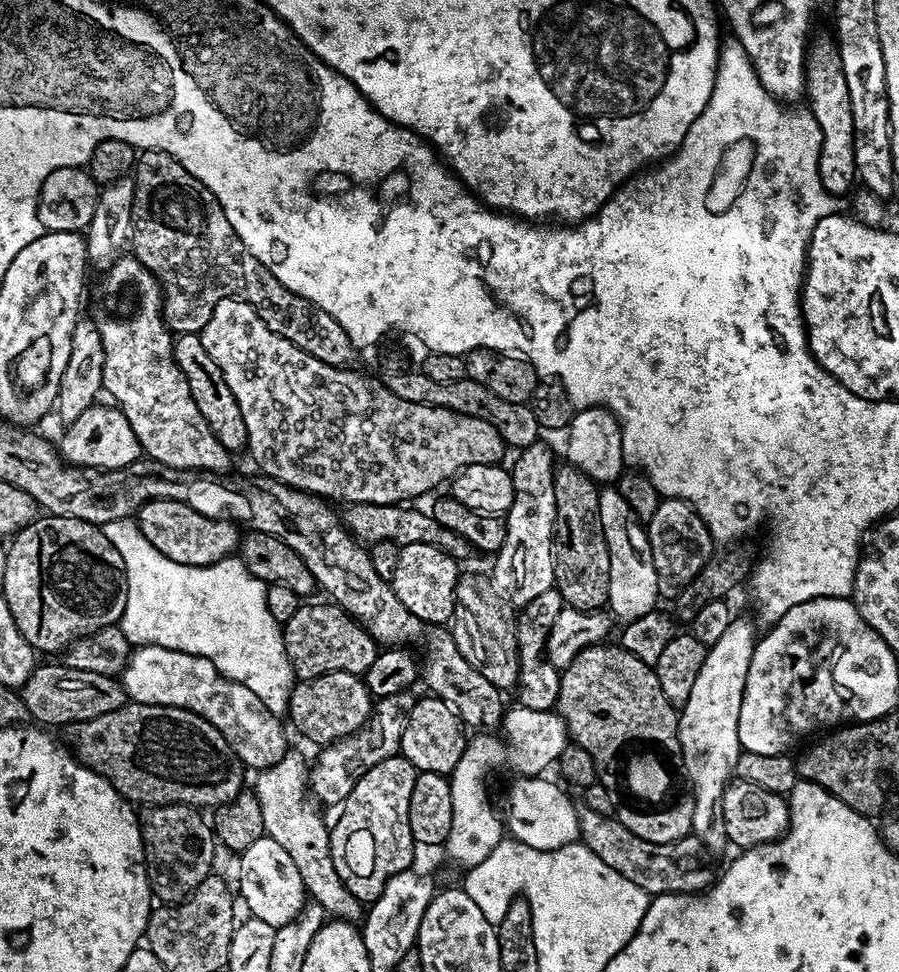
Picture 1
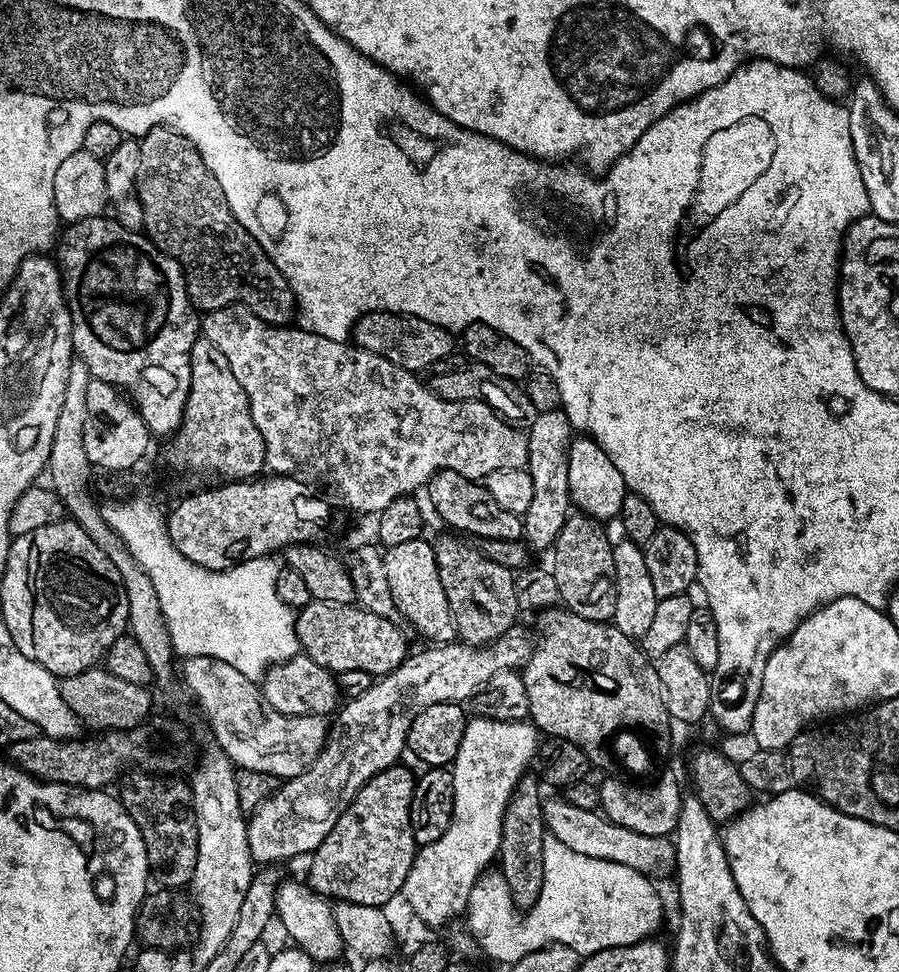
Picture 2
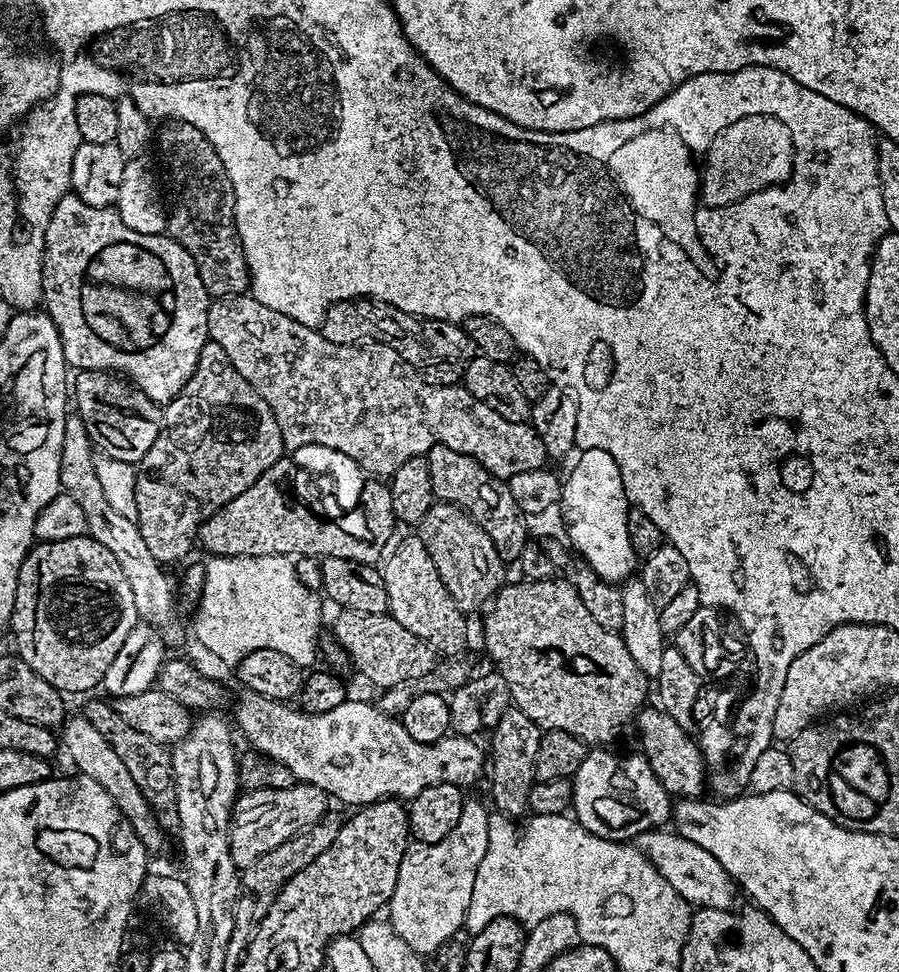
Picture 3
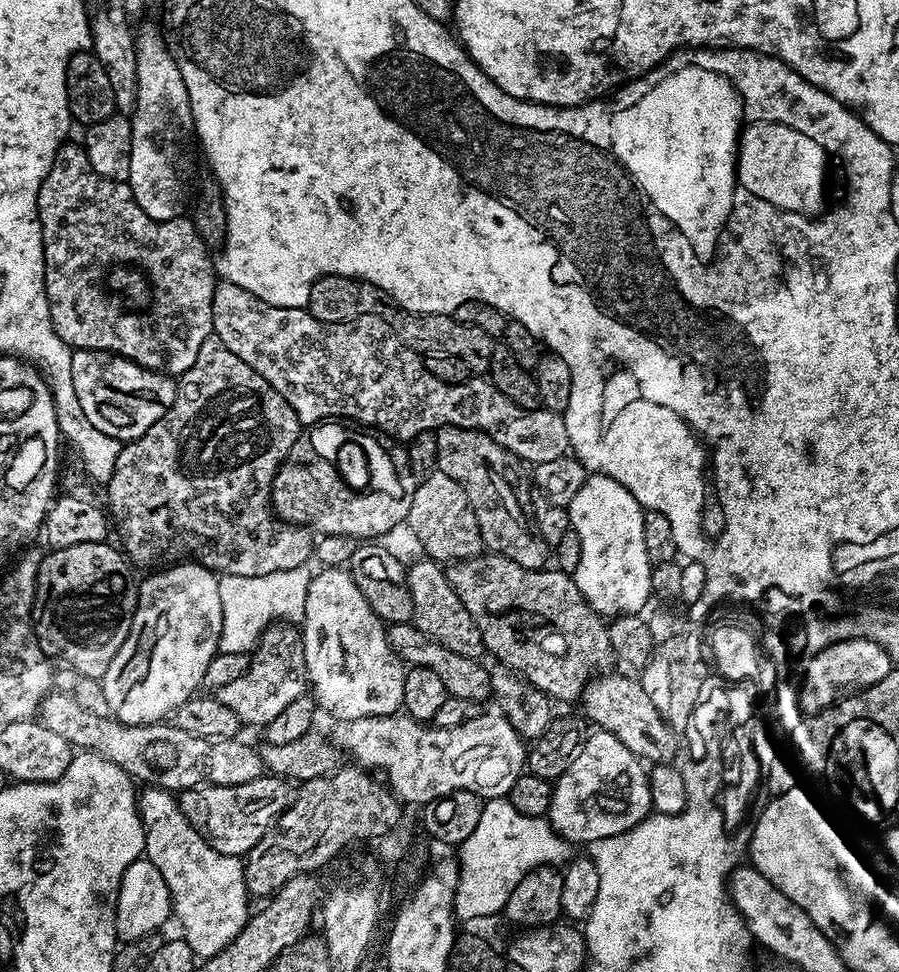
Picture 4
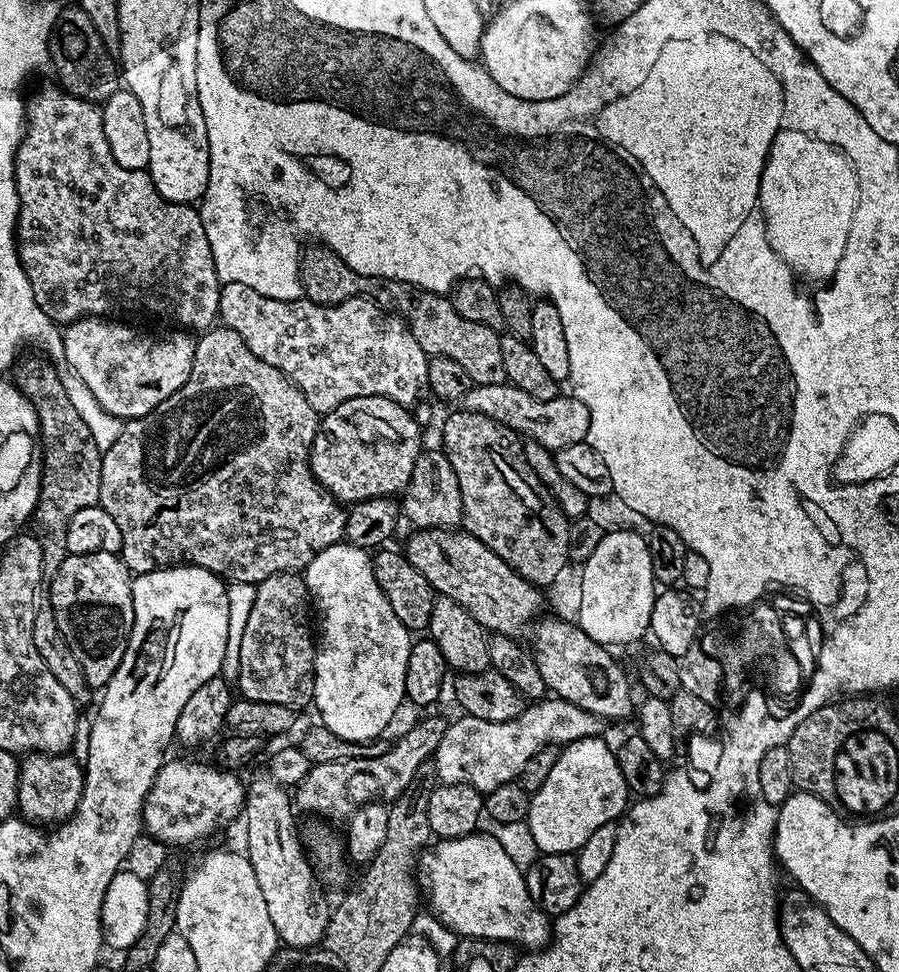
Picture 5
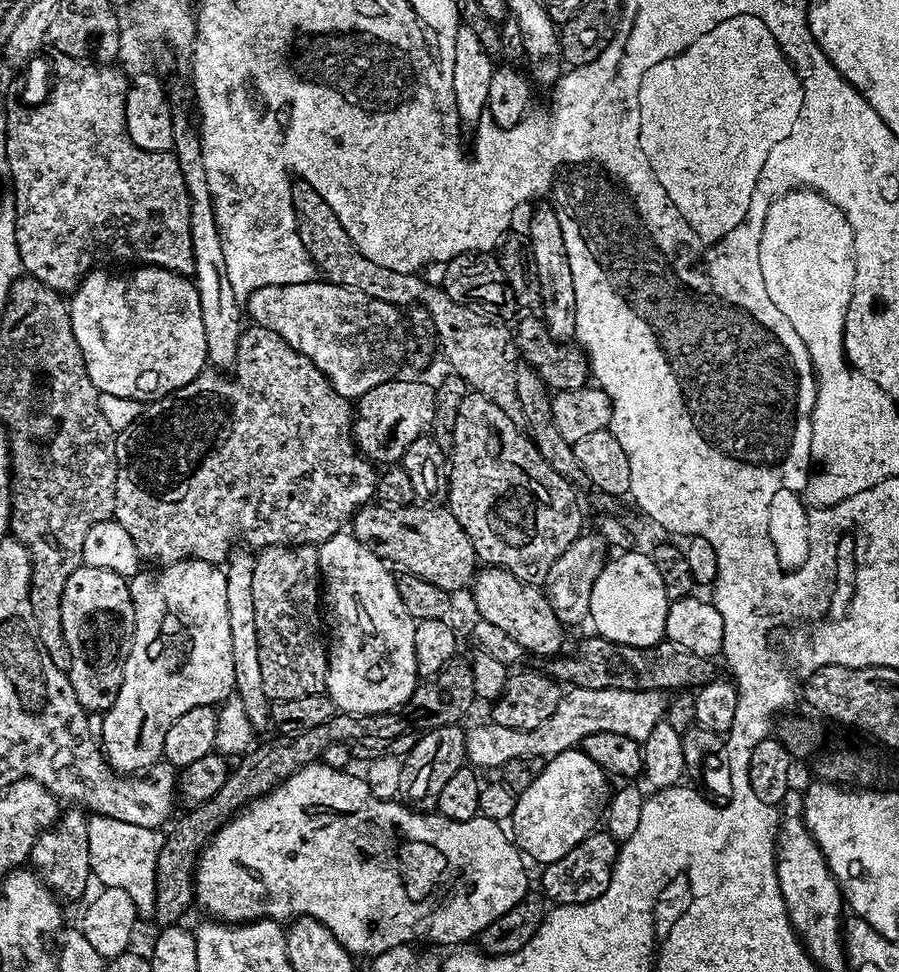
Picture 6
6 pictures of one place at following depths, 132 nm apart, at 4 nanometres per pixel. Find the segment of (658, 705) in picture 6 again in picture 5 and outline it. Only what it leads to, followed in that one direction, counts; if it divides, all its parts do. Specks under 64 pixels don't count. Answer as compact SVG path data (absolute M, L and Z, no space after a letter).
M544 698L531 706L525 707L523 714L506 722L490 722L486 718L474 718L461 715L461 720L452 720L448 725L442 742L436 748L434 764L436 763L436 776L440 784L469 784L485 794L495 790L504 783L515 781L521 770L538 754L538 750L549 746L565 746L578 739L588 739L591 736L599 737L606 728L605 721L599 716L582 710L582 706L574 706L574 702L566 702L559 698Z

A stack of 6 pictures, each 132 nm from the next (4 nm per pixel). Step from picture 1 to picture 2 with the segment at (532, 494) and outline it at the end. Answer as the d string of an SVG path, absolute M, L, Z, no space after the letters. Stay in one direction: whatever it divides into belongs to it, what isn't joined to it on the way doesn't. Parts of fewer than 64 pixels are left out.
M562 408L537 413L527 429L526 467L534 485L534 497L529 509L523 514L523 537L531 549L547 551L557 538L571 510L569 494L569 446L574 438L574 429Z

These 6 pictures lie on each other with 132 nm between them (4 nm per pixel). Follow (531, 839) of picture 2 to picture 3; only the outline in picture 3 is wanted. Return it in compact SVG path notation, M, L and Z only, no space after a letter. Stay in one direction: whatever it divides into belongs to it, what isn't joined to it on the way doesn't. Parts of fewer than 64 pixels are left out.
M510 706L502 718L498 718L496 727L491 729L492 752L490 748L490 772L492 768L492 804L491 807L497 813L509 818L518 816L529 811L528 795L531 785L536 780L534 770L534 758L538 758L538 742L542 730L522 710Z

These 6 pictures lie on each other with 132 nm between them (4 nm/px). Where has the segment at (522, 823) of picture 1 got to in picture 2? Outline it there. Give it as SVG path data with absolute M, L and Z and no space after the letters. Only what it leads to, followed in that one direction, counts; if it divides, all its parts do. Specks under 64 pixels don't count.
M563 798L545 799L542 815L547 835L553 836L570 850L589 858L608 859L622 866L630 866L643 876L657 878L673 871L676 867L676 845L668 836L647 836L612 823L599 811L582 810L572 806Z

